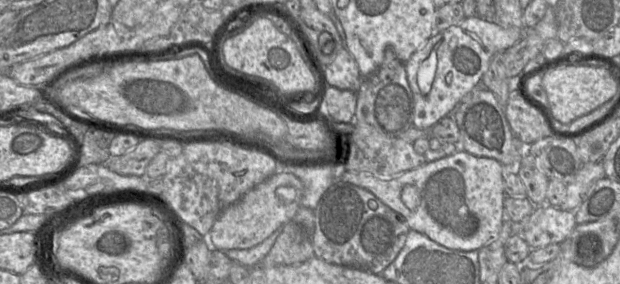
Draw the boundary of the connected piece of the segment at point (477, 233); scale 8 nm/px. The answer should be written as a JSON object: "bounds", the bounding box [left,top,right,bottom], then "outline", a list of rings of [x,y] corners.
{"bounds":[334,149,505,251],"outline":[[[462,149],[399,176],[378,178],[364,172],[341,170],[334,182],[347,182],[364,188],[379,198],[394,212],[402,215],[410,230],[415,230],[451,250],[473,251],[493,242],[504,222],[504,175],[505,167],[493,158],[478,157]]]}

